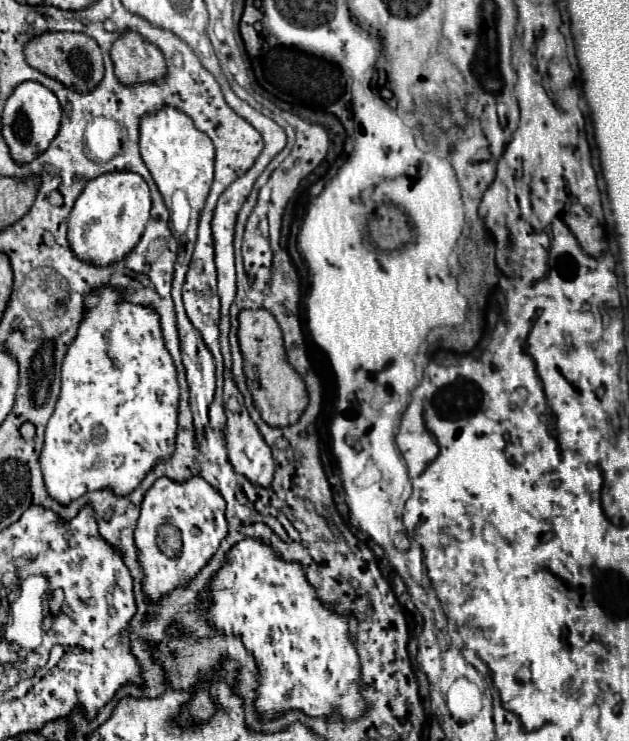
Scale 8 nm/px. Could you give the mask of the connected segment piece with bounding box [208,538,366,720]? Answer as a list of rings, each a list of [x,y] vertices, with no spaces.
[[[246,538],[228,552],[226,566],[216,574],[210,584],[210,594],[210,622],[226,634],[240,634],[244,646],[254,654],[260,664],[256,710],[262,714],[264,720],[272,720],[288,710],[302,710],[308,716],[326,716],[336,710],[344,716],[344,720],[354,720],[364,714],[366,704],[360,698],[358,684],[360,662],[354,644],[348,636],[348,620],[318,602],[316,592],[308,584],[300,564],[278,560],[278,556],[272,554],[268,544],[254,538]]]

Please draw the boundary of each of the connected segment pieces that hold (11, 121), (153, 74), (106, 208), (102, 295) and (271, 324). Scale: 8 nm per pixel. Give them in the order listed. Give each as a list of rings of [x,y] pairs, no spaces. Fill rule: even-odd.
[[[22,82],[20,86],[16,86],[12,96],[6,100],[2,116],[2,134],[14,162],[28,164],[38,158],[38,154],[42,154],[42,150],[46,150],[46,146],[50,146],[50,142],[56,138],[60,130],[60,118],[60,102],[48,88],[38,82]]]
[[[126,32],[114,42],[112,62],[116,78],[126,86],[132,86],[134,82],[156,82],[166,76],[162,52],[142,40],[136,32]]]
[[[108,172],[94,180],[90,180],[84,192],[78,196],[72,214],[68,218],[68,242],[78,260],[90,262],[92,266],[112,266],[114,262],[122,262],[130,250],[140,242],[146,222],[150,218],[150,190],[146,182],[132,172]]]
[[[110,288],[88,294],[84,322],[62,364],[62,392],[46,426],[44,448],[40,452],[40,466],[50,498],[68,506],[92,490],[110,488],[116,496],[136,490],[160,460],[168,460],[174,454],[178,396],[176,368],[164,346],[158,314],[144,306],[120,302],[118,292]]]
[[[258,308],[258,310],[242,310],[238,322],[240,322],[238,342],[244,358],[246,386],[252,394],[256,410],[260,412],[262,420],[274,428],[284,428],[298,422],[300,414],[308,406],[308,394],[306,394],[304,380],[286,360],[282,330],[276,318],[268,310]]]

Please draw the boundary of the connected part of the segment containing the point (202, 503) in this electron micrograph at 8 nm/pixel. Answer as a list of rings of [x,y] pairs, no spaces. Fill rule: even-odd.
[[[200,476],[190,478],[188,482],[182,482],[182,484],[172,482],[168,478],[160,478],[146,492],[146,496],[142,500],[142,512],[140,512],[140,518],[138,518],[138,526],[136,526],[136,532],[134,532],[134,542],[136,542],[136,548],[138,548],[138,562],[140,562],[140,568],[142,568],[142,590],[144,590],[150,604],[160,602],[160,598],[164,594],[168,594],[170,590],[188,586],[198,576],[198,572],[210,562],[210,558],[216,554],[220,542],[228,534],[228,522],[224,518],[224,510],[226,510],[224,498]],[[174,532],[180,534],[178,546],[176,546],[176,542],[172,546],[170,534],[174,534]]]

